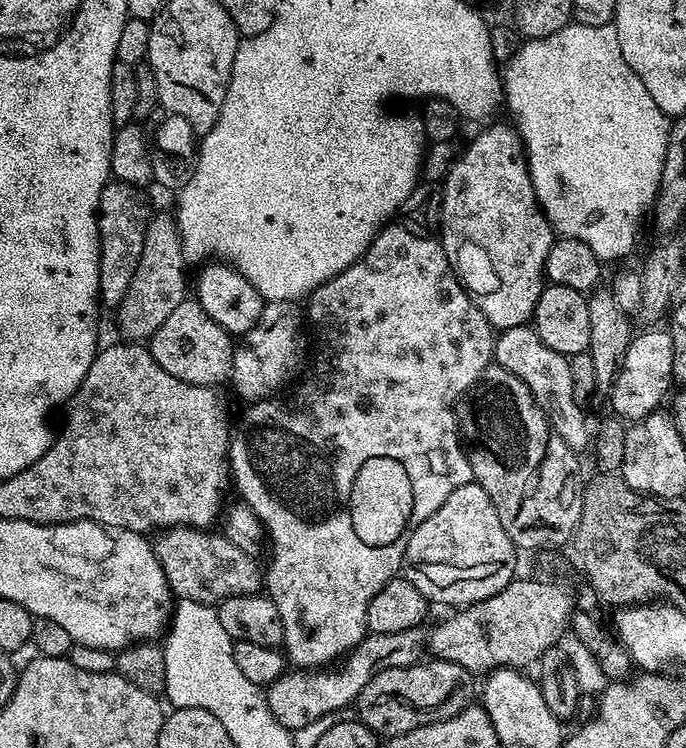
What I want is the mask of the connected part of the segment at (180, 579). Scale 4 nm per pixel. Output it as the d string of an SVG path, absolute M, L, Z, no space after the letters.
M165 528L155 537L154 547L172 595L180 600L219 606L226 598L255 596L261 591L261 565L256 565L253 557L242 554L242 550L219 531Z

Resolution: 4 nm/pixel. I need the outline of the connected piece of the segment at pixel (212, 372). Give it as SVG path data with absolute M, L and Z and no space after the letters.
M186 298L158 326L150 341L150 351L166 374L174 374L174 378L187 384L210 388L223 385L223 380L225 383L231 377L234 336L202 310L199 300Z

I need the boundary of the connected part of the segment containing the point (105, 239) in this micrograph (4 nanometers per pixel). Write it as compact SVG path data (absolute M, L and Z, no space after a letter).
M109 182L102 190L96 221L100 235L100 300L112 310L119 309L126 290L130 290L130 281L134 279L134 270L138 270L138 258L142 258L142 246L150 219L145 189L135 188L133 184Z

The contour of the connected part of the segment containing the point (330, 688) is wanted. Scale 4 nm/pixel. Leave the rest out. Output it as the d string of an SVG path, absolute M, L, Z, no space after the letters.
M423 627L411 628L398 634L378 634L373 632L343 657L337 672L332 670L288 670L273 684L267 685L266 695L270 710L282 726L290 730L308 728L315 720L340 712L344 707L355 705L362 694L366 682L374 678L376 672L387 668L405 668L419 664L426 652L426 632Z

